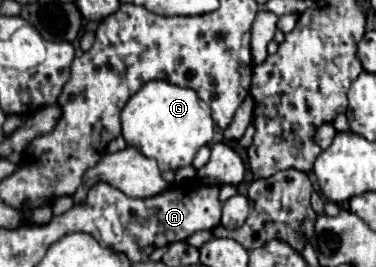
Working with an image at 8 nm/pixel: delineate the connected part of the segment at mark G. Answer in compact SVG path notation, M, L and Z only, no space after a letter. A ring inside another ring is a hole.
M164 80L144 84L122 108L122 136L128 146L146 158L158 162L160 170L178 170L190 166L196 152L212 142L214 122L210 106L198 98L192 88L182 88Z

